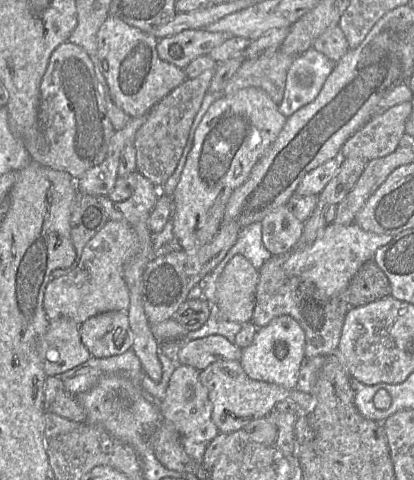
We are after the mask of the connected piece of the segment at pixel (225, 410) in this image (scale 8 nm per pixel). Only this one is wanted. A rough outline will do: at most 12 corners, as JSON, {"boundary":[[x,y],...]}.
{"boundary":[[237,360],[199,372],[212,420],[232,433],[286,398],[300,413],[312,393],[251,379]]}

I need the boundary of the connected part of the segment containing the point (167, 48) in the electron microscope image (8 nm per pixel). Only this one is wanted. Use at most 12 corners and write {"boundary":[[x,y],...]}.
{"boundary":[[186,29],[158,40],[160,59],[185,69],[234,37]]}

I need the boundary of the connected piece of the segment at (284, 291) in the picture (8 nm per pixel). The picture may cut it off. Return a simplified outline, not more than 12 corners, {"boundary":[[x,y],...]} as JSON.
{"boundary":[[285,255],[258,270],[251,322],[291,316],[305,359],[338,350],[345,316],[310,281],[286,277]]}

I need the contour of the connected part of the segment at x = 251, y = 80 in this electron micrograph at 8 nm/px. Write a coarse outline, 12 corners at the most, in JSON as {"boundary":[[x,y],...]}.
{"boundary":[[277,50],[245,60],[225,86],[229,96],[256,87],[279,104],[295,57]]}

